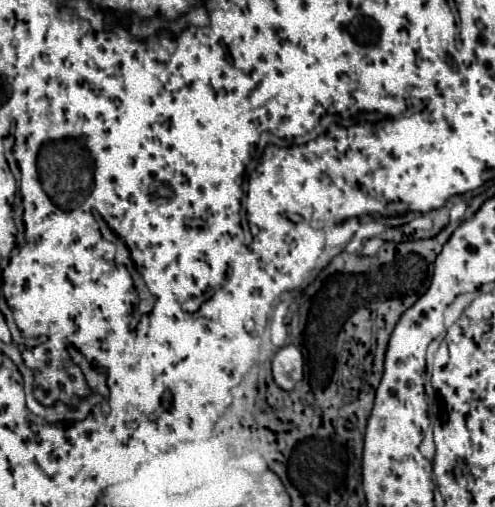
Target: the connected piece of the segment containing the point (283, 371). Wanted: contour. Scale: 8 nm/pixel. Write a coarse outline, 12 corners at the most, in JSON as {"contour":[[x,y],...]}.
{"contour":[[295,345],[273,355],[273,379],[289,391],[303,377]]}

